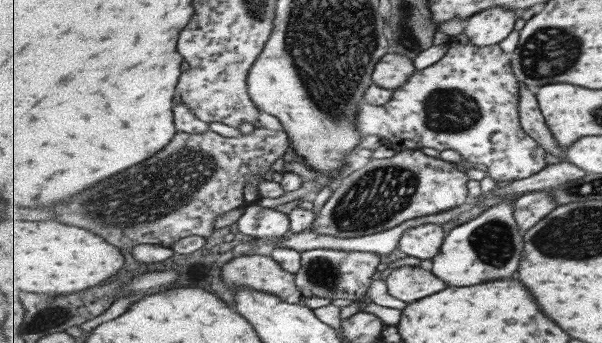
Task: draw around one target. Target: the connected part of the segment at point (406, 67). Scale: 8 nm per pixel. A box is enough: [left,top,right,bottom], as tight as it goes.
[373,54,415,90]

